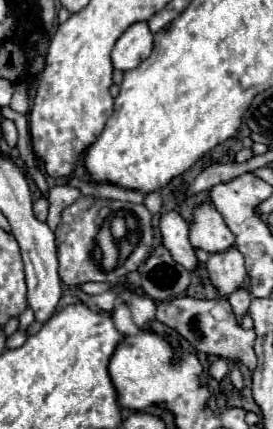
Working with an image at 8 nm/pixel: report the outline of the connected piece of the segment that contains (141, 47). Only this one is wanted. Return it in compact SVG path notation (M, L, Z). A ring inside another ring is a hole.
M133 23L115 43L115 49L111 53L113 67L119 71L129 71L139 67L147 55L151 55L153 49L153 33L149 31L147 23Z

